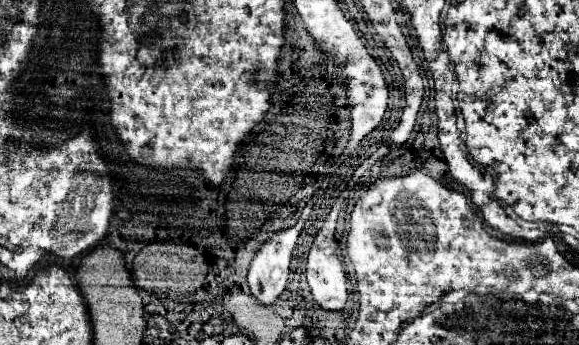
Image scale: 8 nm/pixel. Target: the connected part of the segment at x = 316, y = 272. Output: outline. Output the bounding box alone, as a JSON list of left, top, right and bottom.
[306,253,348,311]

